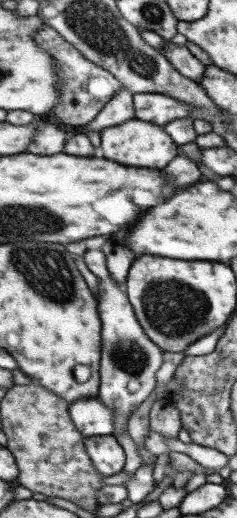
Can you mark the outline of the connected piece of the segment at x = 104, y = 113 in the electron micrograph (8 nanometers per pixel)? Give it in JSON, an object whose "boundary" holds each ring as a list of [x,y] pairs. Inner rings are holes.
{"boundary":[[[124,88],[116,91],[100,109],[96,118],[92,120],[92,124],[90,126],[82,126],[84,132],[88,132],[88,130],[96,130],[98,132],[100,128],[106,128],[106,126],[112,126],[112,124],[120,124],[124,120],[127,121],[134,118],[131,95],[132,93]]]}

